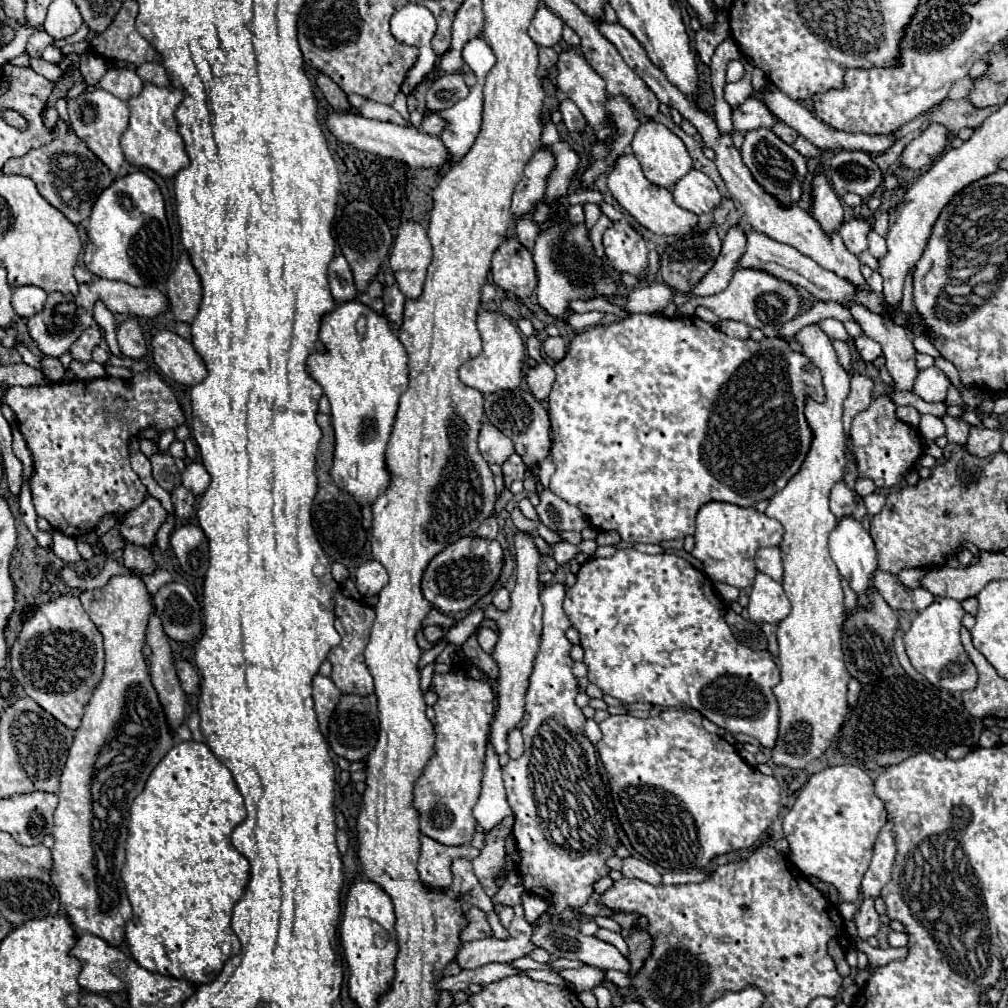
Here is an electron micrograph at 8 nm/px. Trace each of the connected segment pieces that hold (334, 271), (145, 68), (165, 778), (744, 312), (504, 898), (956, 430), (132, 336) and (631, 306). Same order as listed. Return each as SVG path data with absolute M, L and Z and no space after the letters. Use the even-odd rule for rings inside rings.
M336 255L332 263L328 265L328 281L330 281L330 291L332 297L340 301L350 301L356 297L356 287L352 279L352 271L342 255Z
M144 63L136 69L136 73L148 83L154 83L154 85L160 85L160 87L170 85L170 77L168 77L166 69L160 63Z
M176 743L154 767L144 791L130 807L126 863L122 867L122 881L134 913L126 923L126 941L140 967L202 985L214 981L224 963L240 953L240 941L230 927L230 915L244 893L248 861L232 847L230 835L244 819L242 795L230 771L214 757L206 743ZM224 943L230 947L226 953L222 951Z
M736 269L736 273L730 279L730 285L724 291L720 291L712 297L692 297L686 305L678 307L678 315L686 315L688 311L692 311L696 307L708 307L720 319L734 319L734 321L746 323L748 327L778 331L784 323L792 321L800 313L802 295L798 293L798 289L792 283L782 281L766 271Z
M512 871L508 877L506 877L506 881L504 881L504 885L500 887L500 891L496 893L496 901L498 903L502 903L502 905L516 905L516 903L520 903L520 899L522 899L522 895L524 895L524 885L522 885L522 877L516 873L516 871Z
M942 415L942 421L946 425L946 437L950 443L958 443L958 445L964 445L966 437L968 437L968 423L962 421L962 419L954 419L950 415Z
M126 319L118 325L118 345L126 357L140 359L146 355L146 341L136 319Z
M648 283L638 285L626 295L626 305L622 307L626 313L648 313L652 315L658 309L664 309L672 303L678 291L666 283Z

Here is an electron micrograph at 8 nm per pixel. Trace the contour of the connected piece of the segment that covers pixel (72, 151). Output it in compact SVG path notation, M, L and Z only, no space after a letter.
M58 119L54 131L56 131L56 139L50 145L32 149L24 157L6 161L2 173L30 177L36 183L40 195L52 207L62 211L72 223L80 223L88 219L96 197L114 181L114 177L108 171L108 167L72 131L68 131L66 123Z

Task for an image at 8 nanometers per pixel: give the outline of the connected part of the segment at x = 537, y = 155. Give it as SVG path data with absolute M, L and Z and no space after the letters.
M538 147L524 169L522 181L518 181L514 189L512 207L510 207L514 217L524 217L536 207L536 203L544 197L548 177L554 169L556 169L554 153L546 147Z

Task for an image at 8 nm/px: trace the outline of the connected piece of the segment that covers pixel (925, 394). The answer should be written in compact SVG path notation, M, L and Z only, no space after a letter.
M928 367L918 373L912 393L922 397L928 403L938 403L938 401L944 401L948 385L950 385L948 377L938 367Z

